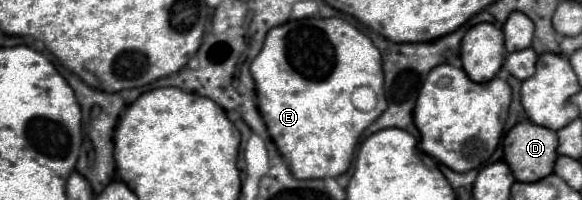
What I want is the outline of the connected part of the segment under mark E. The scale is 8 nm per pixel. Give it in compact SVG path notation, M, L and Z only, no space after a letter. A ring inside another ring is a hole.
M313 17L287 21L279 27L273 27L265 37L263 49L251 63L251 75L255 79L259 111L267 125L267 131L297 179L325 179L345 173L351 165L353 151L361 133L387 109L379 49L365 33L339 17ZM361 85L371 87L379 97L373 111L357 111L351 103L353 89Z

